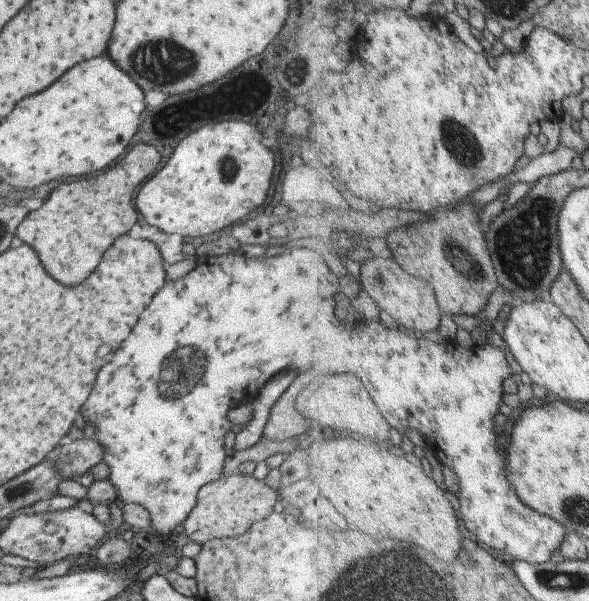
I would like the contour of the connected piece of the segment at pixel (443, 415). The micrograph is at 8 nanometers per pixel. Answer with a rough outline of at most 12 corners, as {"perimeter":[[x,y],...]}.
{"perimeter":[[364,335],[358,376],[462,480],[461,519],[511,560],[569,531],[504,476],[506,349]]}

